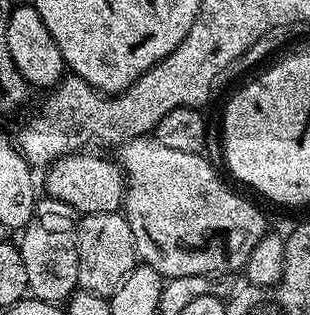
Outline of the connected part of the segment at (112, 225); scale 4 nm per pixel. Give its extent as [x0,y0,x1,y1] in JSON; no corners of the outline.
[78,211,139,298]

